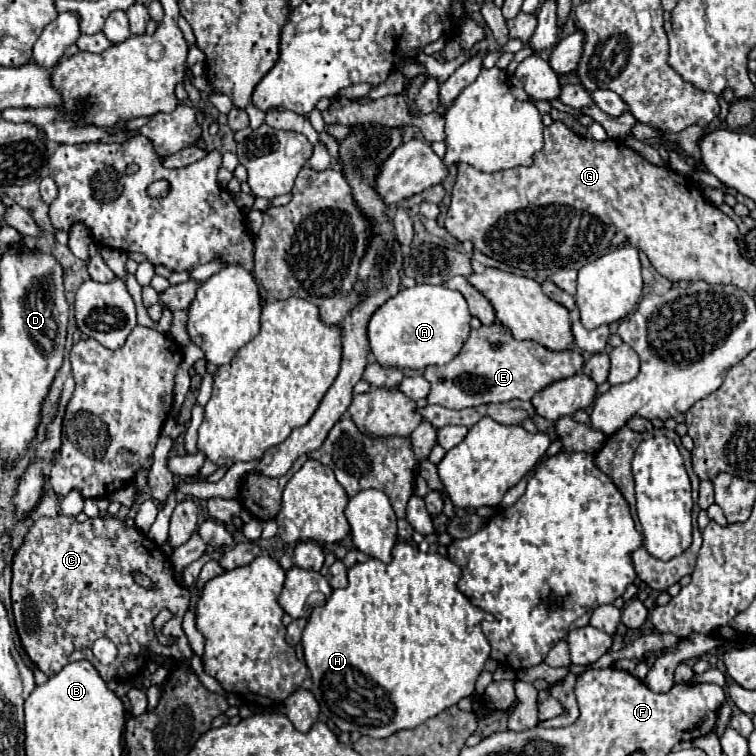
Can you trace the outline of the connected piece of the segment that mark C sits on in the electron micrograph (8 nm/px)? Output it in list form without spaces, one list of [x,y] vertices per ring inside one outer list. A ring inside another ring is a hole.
[[[59,513],[57,517],[41,517],[33,523],[33,527],[27,531],[23,547],[15,553],[13,559],[13,583],[11,583],[11,599],[13,599],[13,617],[17,625],[17,633],[21,637],[21,643],[31,657],[31,661],[47,675],[57,675],[79,651],[81,657],[91,661],[95,669],[101,673],[105,681],[109,679],[127,679],[131,675],[137,675],[143,669],[143,649],[149,647],[157,655],[163,657],[175,657],[175,659],[191,659],[193,651],[187,641],[187,635],[183,633],[183,615],[189,611],[191,593],[187,587],[179,585],[175,581],[175,571],[171,561],[167,563],[167,555],[159,549],[157,543],[153,543],[147,535],[137,531],[135,527],[125,527],[121,519],[117,517],[97,517],[87,519],[85,523],[77,523],[75,517]],[[145,573],[151,581],[155,581],[155,589],[143,589],[135,583],[133,575]],[[161,609],[169,609],[173,617],[163,625],[165,635],[175,635],[179,641],[173,647],[163,647],[157,641],[153,619],[159,615]],[[107,637],[117,645],[117,659],[111,665],[101,665],[93,653],[91,647],[95,639]]]

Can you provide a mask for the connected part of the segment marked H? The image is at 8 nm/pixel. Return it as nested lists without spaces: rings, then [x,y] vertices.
[[[397,543],[393,547],[393,561],[389,565],[377,561],[377,559],[369,559],[361,565],[353,565],[349,569],[349,585],[343,589],[335,589],[331,593],[331,597],[327,599],[325,605],[317,605],[313,607],[311,617],[307,627],[303,629],[303,651],[305,651],[305,661],[309,667],[309,673],[313,677],[313,695],[321,705],[321,711],[341,729],[347,733],[359,731],[361,735],[369,735],[369,737],[389,737],[401,729],[415,729],[417,725],[425,723],[427,719],[435,717],[437,713],[445,711],[451,705],[457,705],[463,697],[471,697],[473,689],[475,689],[475,681],[479,677],[479,673],[483,671],[485,661],[489,659],[489,641],[485,639],[483,631],[481,631],[481,621],[485,619],[485,611],[475,607],[459,589],[457,589],[457,581],[461,577],[461,569],[447,557],[435,553],[421,553],[417,547],[409,545],[409,543]]]

